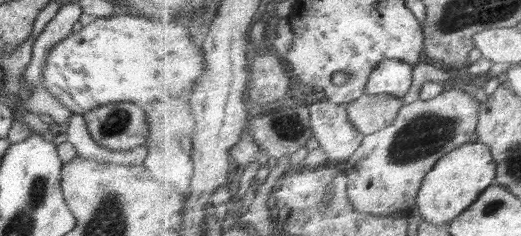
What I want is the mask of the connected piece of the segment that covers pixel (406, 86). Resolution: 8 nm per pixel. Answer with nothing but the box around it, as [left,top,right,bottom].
[367,60,414,98]

